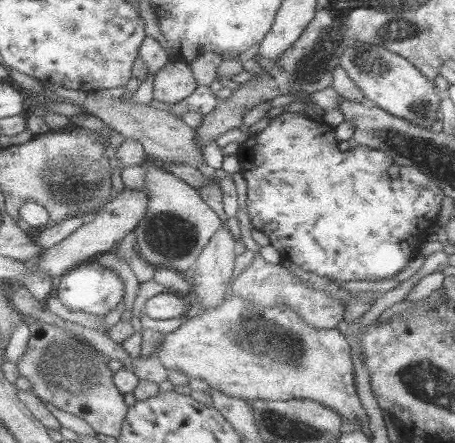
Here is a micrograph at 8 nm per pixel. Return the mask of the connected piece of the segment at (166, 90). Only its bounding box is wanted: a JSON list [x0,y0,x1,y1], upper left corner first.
[153,59,198,105]

